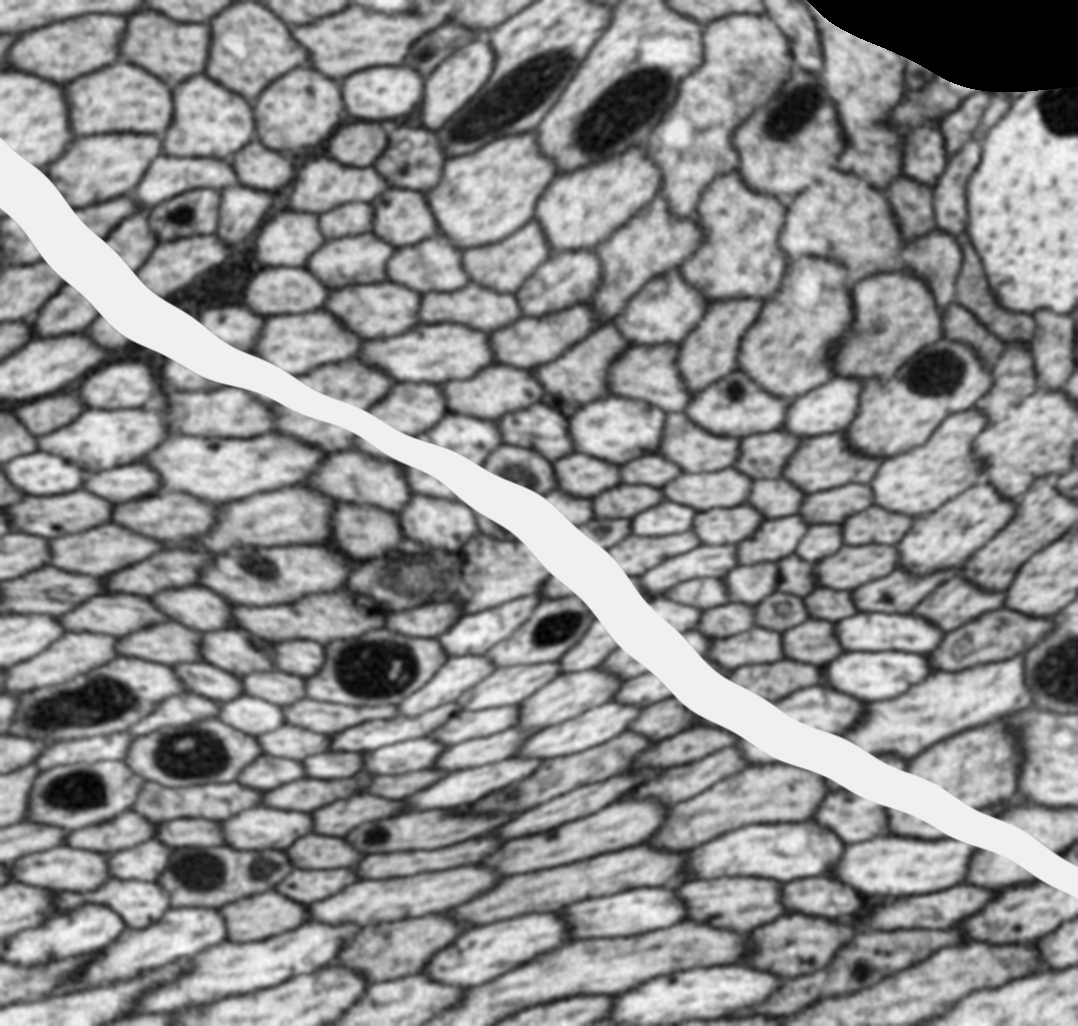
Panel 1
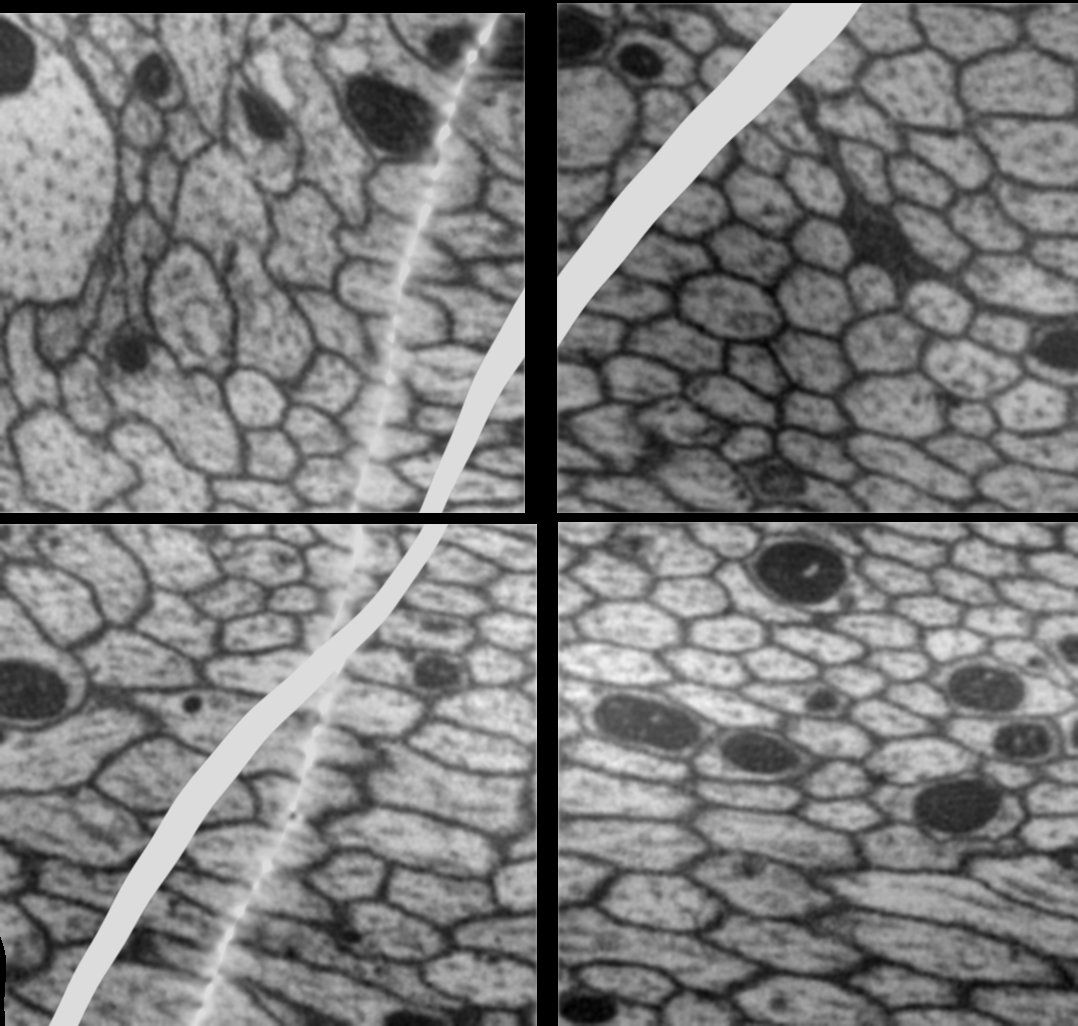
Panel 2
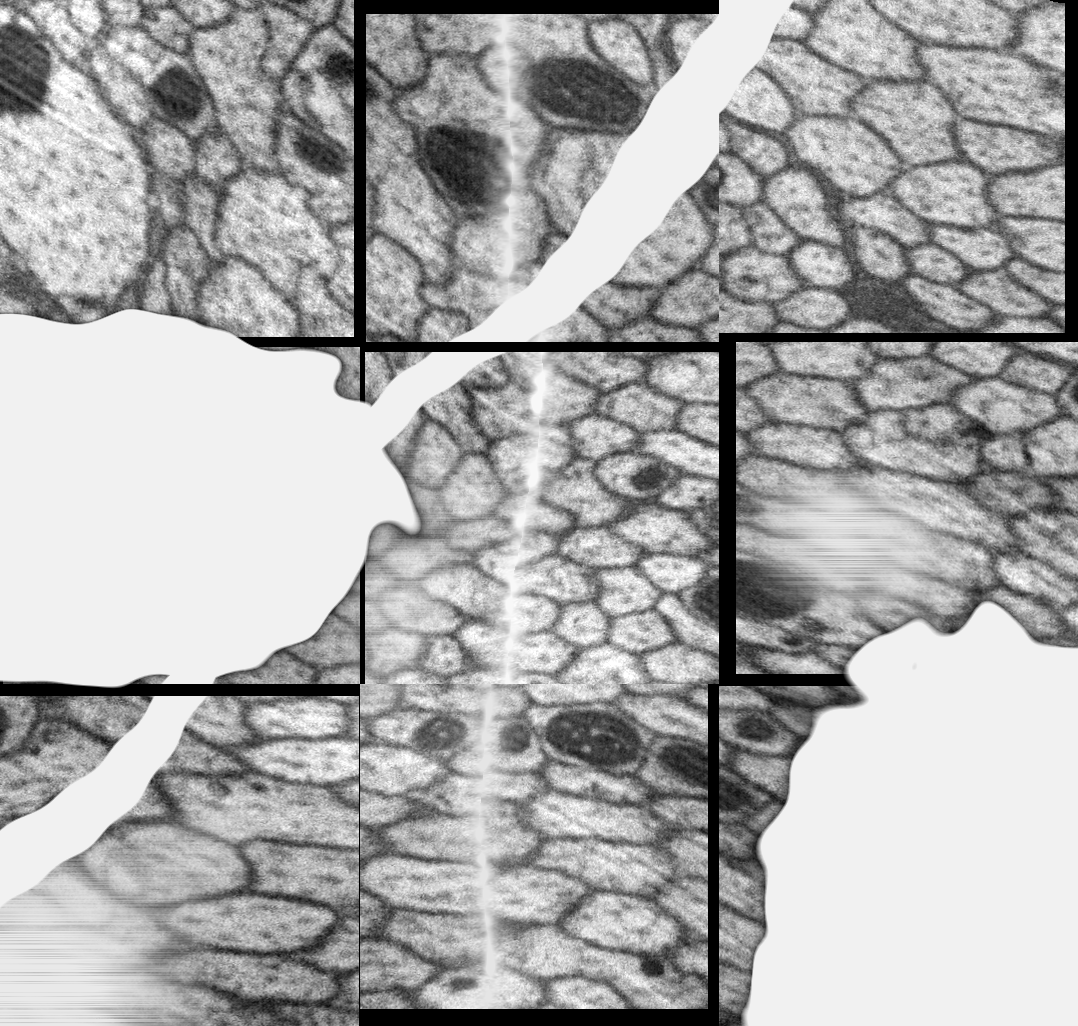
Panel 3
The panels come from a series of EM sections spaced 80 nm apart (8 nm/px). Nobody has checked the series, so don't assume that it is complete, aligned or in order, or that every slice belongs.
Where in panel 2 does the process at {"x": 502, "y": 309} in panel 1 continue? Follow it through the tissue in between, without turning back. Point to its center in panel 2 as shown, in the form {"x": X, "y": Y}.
{"x": 660, "y": 259}

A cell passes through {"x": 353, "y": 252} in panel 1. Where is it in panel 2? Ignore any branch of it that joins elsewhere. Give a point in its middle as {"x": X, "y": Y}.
{"x": 768, "y": 205}

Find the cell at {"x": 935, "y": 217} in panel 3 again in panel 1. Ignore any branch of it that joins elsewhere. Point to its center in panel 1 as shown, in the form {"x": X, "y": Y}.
{"x": 203, "y": 116}

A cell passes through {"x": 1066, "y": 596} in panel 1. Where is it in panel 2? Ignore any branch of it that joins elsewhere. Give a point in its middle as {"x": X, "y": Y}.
{"x": 63, "y": 605}

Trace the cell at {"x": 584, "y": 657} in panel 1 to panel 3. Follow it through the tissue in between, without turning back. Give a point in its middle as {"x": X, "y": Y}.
{"x": 582, "y": 623}

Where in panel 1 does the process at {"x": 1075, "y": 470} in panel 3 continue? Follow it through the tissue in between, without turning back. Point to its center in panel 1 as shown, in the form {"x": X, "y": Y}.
{"x": 47, "y": 474}

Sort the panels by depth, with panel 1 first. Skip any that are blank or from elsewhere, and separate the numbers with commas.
1, 2, 3

